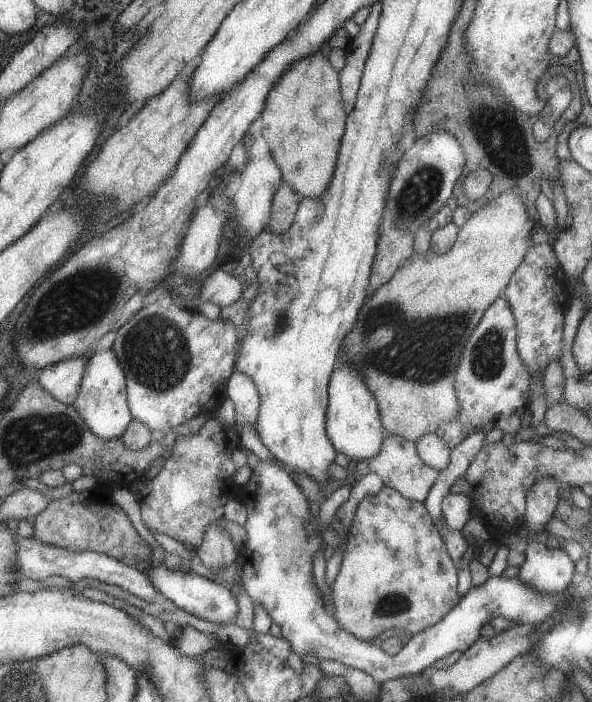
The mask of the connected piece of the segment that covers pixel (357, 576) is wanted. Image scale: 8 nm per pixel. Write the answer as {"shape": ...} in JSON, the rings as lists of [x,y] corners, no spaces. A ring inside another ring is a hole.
{"shape":[[[382,487],[375,496],[365,496],[357,509],[355,510],[355,516],[349,526],[346,535],[347,544],[344,545],[344,551],[342,556],[341,568],[335,578],[335,582],[330,585],[333,598],[333,613],[332,616],[335,621],[343,630],[347,630],[351,636],[355,636],[358,640],[365,640],[373,642],[374,638],[389,628],[402,629],[406,631],[407,635],[422,633],[425,628],[435,625],[435,622],[441,621],[447,616],[447,612],[450,612],[455,605],[459,602],[459,593],[456,590],[457,587],[457,574],[455,564],[453,560],[447,555],[447,550],[441,540],[434,523],[429,518],[427,510],[422,503],[408,500],[403,498],[399,492],[392,490],[388,487]]]}

